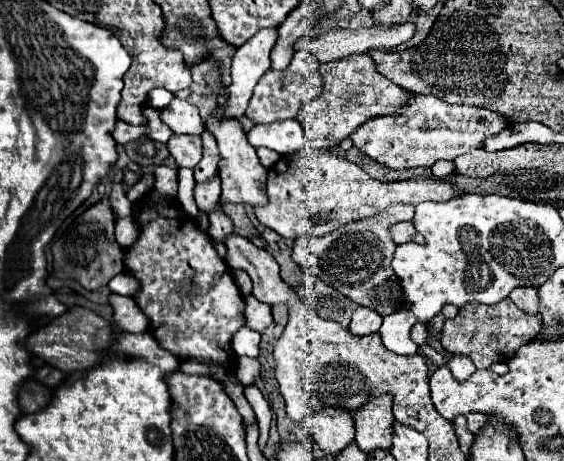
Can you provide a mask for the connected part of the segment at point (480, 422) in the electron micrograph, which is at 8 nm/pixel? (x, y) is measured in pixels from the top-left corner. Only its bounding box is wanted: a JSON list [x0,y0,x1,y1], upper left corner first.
[466,413,490,433]

